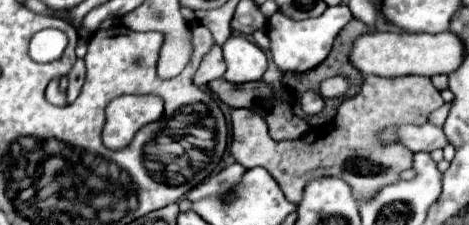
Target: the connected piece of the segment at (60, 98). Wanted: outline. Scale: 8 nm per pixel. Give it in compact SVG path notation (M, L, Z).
M60 81L50 83L50 103L52 105L66 105L66 91L60 89Z

